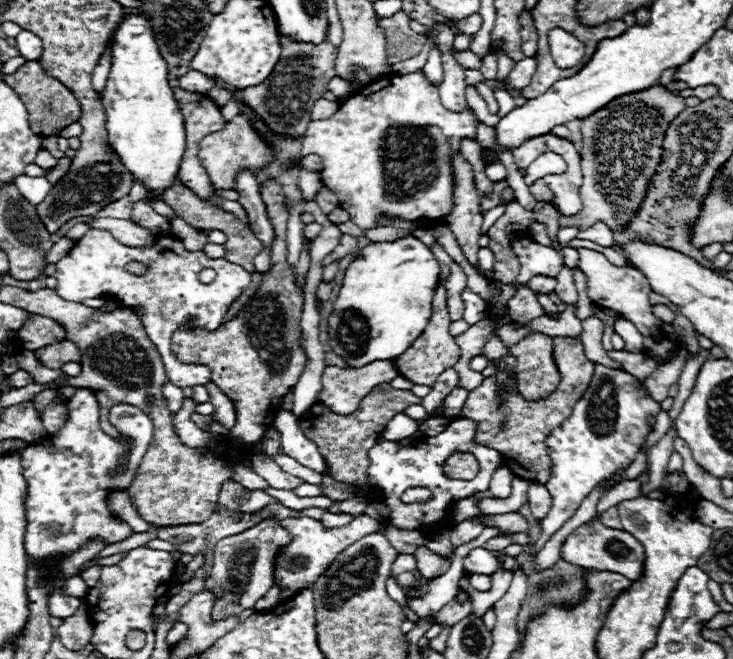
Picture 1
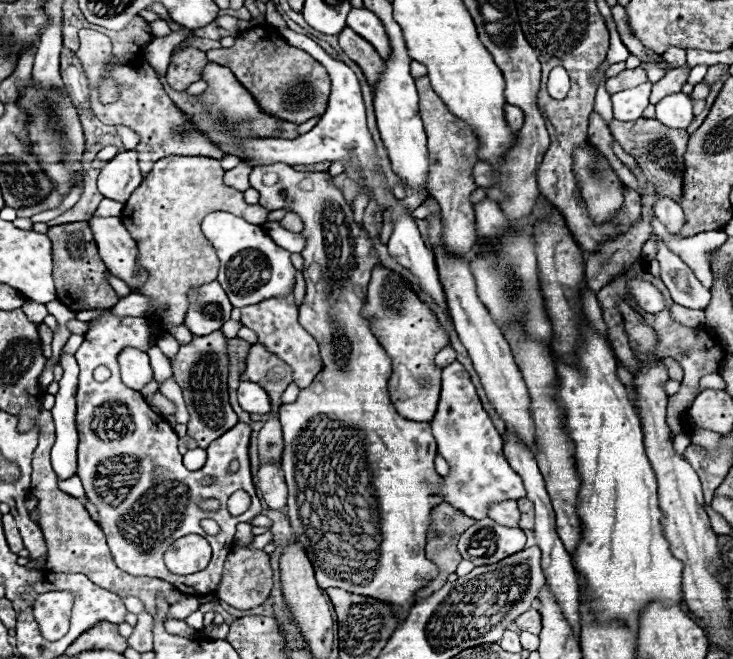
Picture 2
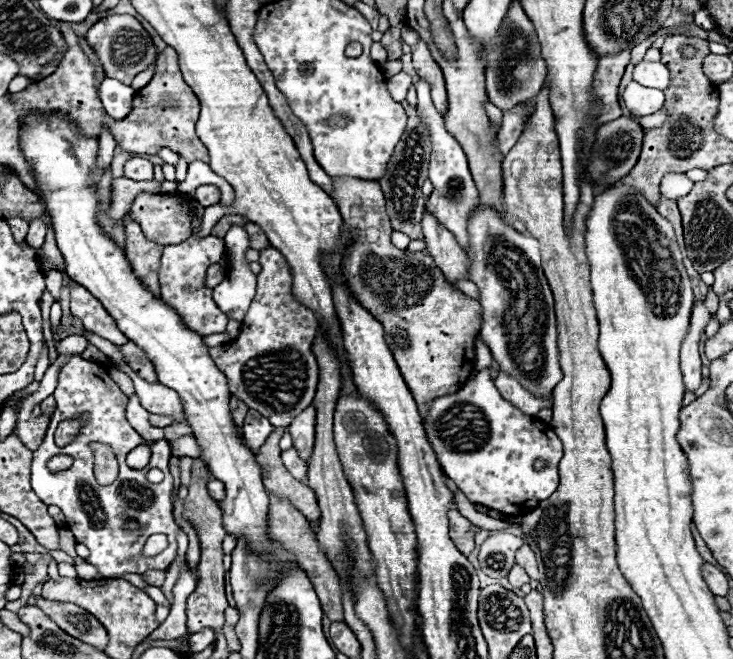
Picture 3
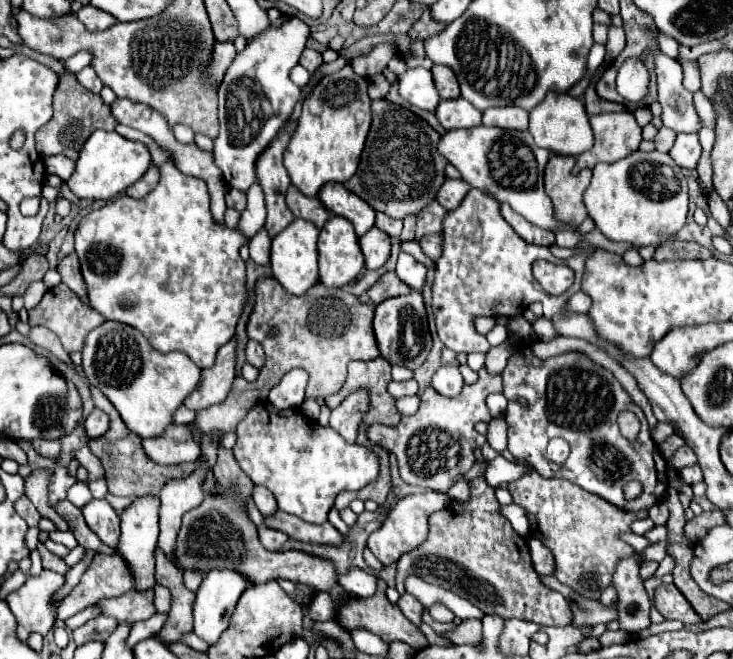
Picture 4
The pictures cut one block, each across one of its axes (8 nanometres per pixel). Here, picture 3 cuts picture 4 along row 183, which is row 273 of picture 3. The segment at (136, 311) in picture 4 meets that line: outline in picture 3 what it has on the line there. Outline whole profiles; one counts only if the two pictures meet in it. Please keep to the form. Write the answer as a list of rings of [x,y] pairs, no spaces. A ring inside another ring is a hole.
[[[192,202],[192,206],[194,206],[194,218],[192,218],[194,234],[182,244],[174,244],[174,246],[164,248],[158,276],[160,276],[162,298],[166,300],[166,304],[170,304],[176,312],[180,312],[182,322],[190,330],[198,332],[200,336],[210,336],[210,334],[224,332],[226,324],[228,324],[228,316],[212,300],[212,290],[204,286],[204,272],[208,270],[208,266],[222,260],[224,240],[218,236],[206,236],[206,238],[196,236],[204,208],[198,202]]]

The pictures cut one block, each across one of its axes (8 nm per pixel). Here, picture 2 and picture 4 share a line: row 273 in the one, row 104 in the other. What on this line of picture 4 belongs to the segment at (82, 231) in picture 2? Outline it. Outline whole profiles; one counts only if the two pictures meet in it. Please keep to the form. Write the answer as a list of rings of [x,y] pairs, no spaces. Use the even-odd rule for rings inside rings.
[[[64,70],[64,74],[60,74],[60,80],[58,80],[58,86],[56,86],[56,92],[54,92],[54,116],[46,126],[42,126],[38,130],[36,150],[38,150],[38,154],[42,154],[42,158],[52,156],[52,154],[62,154],[62,156],[68,156],[70,160],[76,160],[82,144],[86,142],[86,138],[94,130],[98,130],[98,128],[114,130],[116,124],[118,122],[112,116],[110,106],[100,98],[100,94],[86,90],[76,80],[74,72]]]

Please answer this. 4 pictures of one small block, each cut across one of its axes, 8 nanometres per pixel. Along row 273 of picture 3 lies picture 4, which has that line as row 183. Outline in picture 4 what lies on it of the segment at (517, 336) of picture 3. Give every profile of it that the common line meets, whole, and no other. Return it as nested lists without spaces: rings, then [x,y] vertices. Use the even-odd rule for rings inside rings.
[[[482,124],[466,130],[450,130],[440,138],[438,152],[460,170],[462,178],[470,186],[488,192],[498,202],[508,202],[528,222],[546,230],[568,228],[552,216],[554,210],[550,198],[544,194],[544,166],[548,162],[548,150],[536,146],[530,132],[490,128]]]

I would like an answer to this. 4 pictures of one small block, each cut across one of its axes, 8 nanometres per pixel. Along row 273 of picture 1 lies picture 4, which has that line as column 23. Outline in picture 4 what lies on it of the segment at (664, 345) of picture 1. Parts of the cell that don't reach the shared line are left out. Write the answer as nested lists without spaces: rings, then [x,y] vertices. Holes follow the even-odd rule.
[[[42,570],[38,576],[28,574],[20,590],[12,592],[12,614],[20,626],[20,638],[26,642],[30,632],[48,634],[56,616],[50,610],[50,596],[64,584],[64,576]]]

